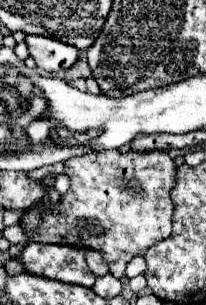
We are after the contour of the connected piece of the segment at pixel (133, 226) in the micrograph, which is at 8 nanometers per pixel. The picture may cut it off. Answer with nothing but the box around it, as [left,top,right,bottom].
[24,150,176,278]

